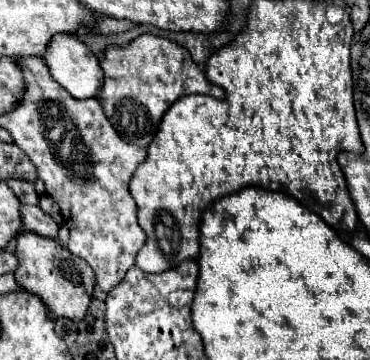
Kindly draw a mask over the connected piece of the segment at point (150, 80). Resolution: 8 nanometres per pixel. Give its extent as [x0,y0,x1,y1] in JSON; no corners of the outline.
[98,35,226,147]

